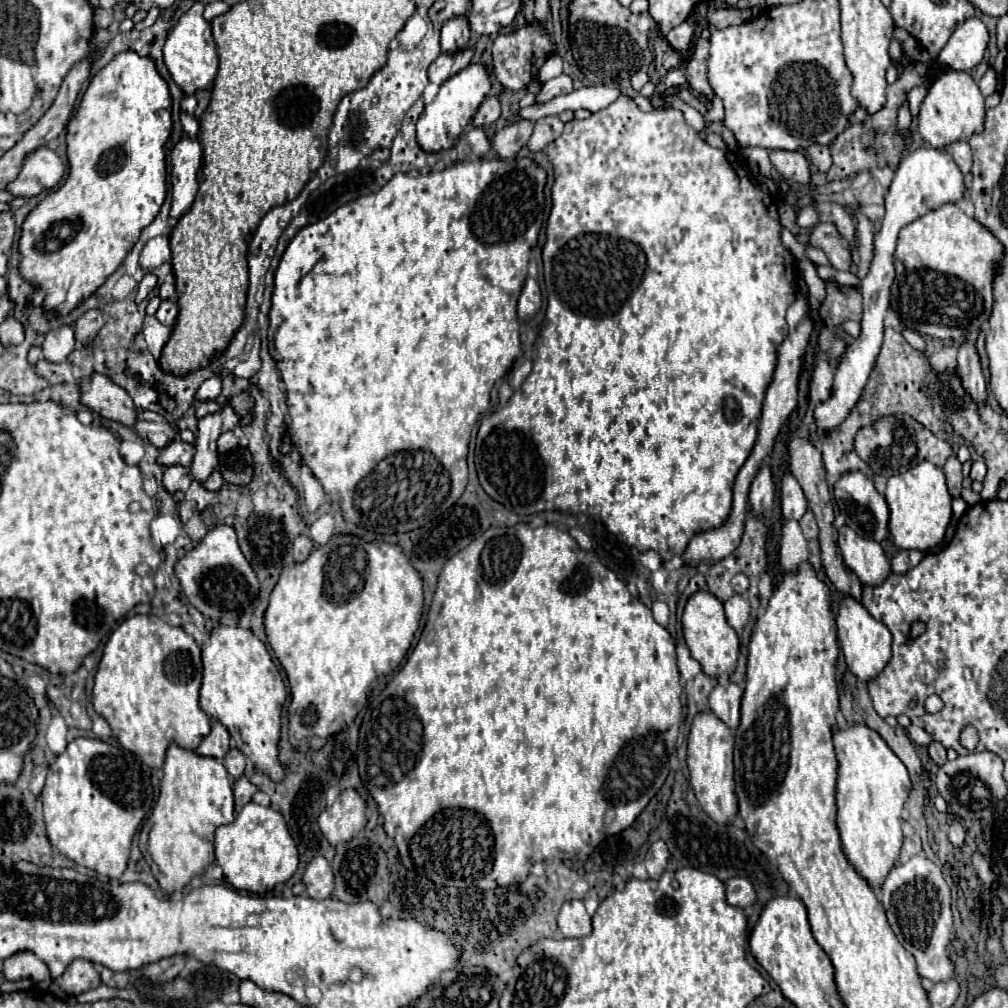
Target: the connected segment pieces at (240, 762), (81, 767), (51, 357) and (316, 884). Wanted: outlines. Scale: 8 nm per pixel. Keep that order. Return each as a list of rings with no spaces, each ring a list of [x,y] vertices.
[[[231,747],[229,753],[221,759],[221,763],[225,765],[227,773],[233,779],[241,779],[243,777],[243,771],[245,771],[245,755],[237,747]]]
[[[77,737],[49,767],[41,803],[47,837],[59,853],[119,879],[127,869],[133,835],[153,807],[153,789],[137,755],[99,739]]]
[[[61,325],[57,329],[51,329],[45,335],[43,341],[43,355],[47,361],[61,363],[69,357],[69,353],[75,347],[75,337],[73,337],[73,327],[71,325]]]
[[[315,857],[303,875],[303,883],[307,887],[307,895],[313,899],[327,899],[333,895],[335,877],[329,861],[325,857]]]

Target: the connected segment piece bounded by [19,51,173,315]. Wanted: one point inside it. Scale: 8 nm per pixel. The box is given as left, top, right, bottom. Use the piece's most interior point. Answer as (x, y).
(79, 234)

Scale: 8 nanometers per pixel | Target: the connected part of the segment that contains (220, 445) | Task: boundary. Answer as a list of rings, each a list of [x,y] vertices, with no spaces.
[[[233,431],[223,433],[223,435],[219,437],[219,441],[217,441],[217,449],[219,449],[219,453],[231,451],[231,449],[235,449],[235,447],[239,447],[239,437],[237,437]]]

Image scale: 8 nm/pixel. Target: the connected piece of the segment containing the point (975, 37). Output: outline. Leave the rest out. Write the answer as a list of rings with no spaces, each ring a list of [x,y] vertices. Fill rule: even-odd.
[[[971,17],[961,23],[951,35],[945,49],[939,53],[939,63],[943,69],[971,71],[983,61],[987,49],[989,33],[979,17]]]

